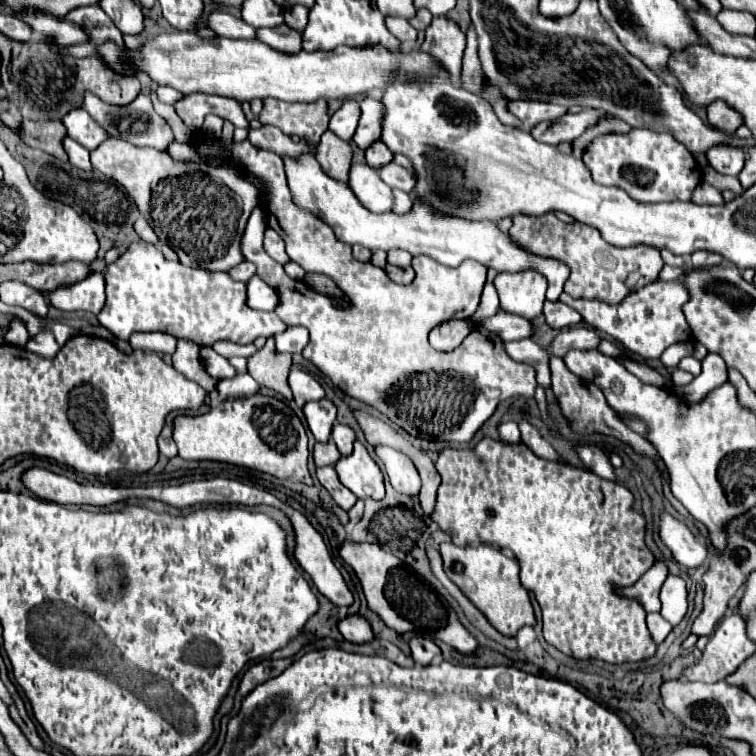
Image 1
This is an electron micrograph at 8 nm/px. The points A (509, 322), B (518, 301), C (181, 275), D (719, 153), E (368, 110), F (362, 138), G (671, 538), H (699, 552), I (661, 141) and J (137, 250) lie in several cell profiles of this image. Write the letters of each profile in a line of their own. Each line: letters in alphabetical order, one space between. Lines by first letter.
A
B
C J
D
E F
G H
I

